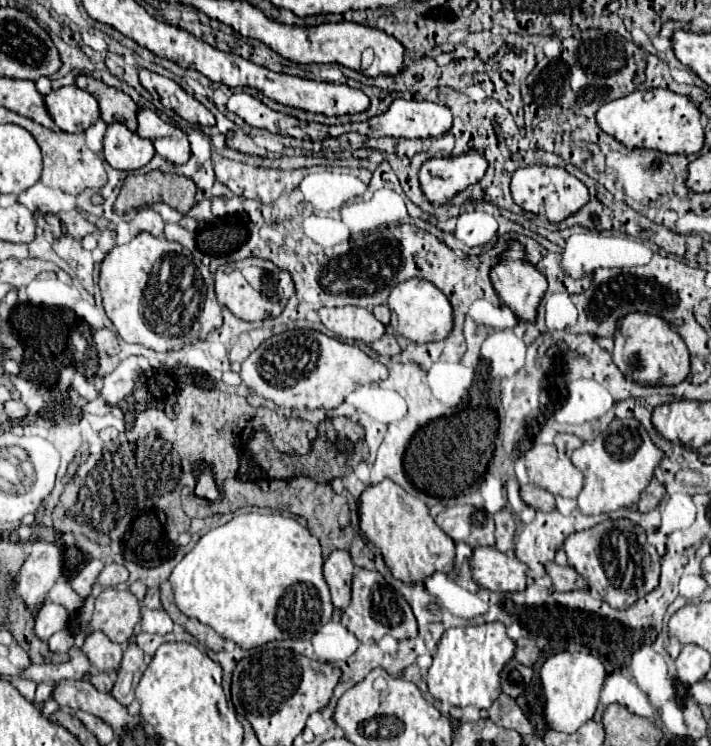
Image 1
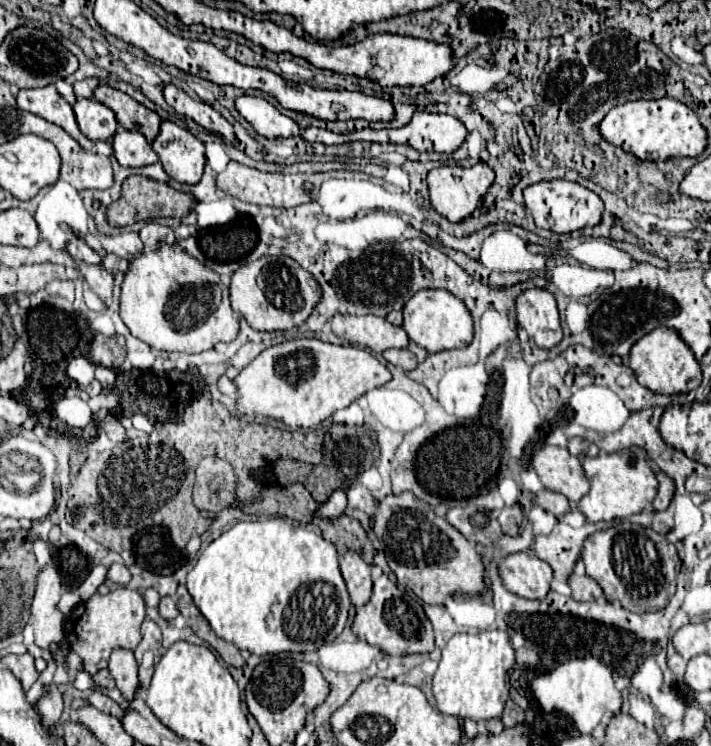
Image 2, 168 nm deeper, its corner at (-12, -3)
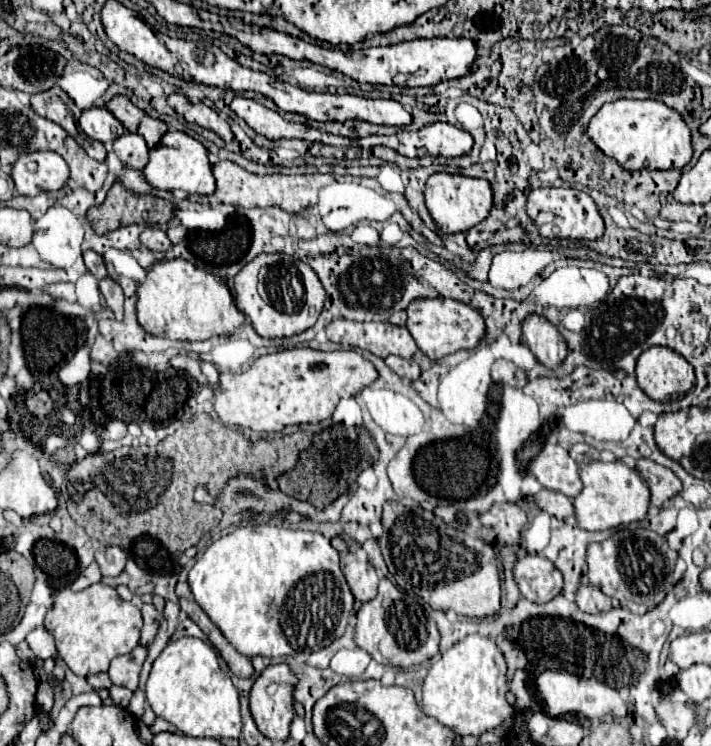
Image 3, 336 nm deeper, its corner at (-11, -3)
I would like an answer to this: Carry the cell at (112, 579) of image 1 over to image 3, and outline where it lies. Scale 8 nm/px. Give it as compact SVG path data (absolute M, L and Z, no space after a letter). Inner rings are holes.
M105 546L95 554L95 560L97 560L103 576L119 576L125 568L127 554L117 546Z

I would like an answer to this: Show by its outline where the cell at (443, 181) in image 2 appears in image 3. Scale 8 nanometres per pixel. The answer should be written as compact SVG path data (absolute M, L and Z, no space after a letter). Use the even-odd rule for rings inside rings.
M437 172L427 180L425 186L425 202L429 208L431 218L437 222L437 226L445 234L457 234L473 228L481 220L487 218L491 206L493 206L493 192L491 184L483 178L467 178L447 172Z

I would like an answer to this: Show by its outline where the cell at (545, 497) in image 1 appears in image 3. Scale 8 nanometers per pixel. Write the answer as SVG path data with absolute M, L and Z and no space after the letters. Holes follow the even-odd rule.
M541 490L539 494L535 494L535 504L545 510L547 514L555 516L557 520L563 520L567 516L573 514L573 502L571 498L559 494L559 492L553 492L553 490Z

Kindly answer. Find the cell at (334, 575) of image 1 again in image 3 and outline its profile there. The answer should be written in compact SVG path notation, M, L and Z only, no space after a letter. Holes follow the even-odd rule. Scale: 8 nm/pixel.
M345 554L341 556L341 570L347 578L347 584L359 602L367 602L375 598L377 594L377 584L379 578L375 574L375 568L369 562L359 562L355 554Z

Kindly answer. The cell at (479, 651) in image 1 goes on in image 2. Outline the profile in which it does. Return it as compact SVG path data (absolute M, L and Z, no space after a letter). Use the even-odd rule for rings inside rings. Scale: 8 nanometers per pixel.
M484 630L478 634L456 634L450 638L442 650L438 670L432 680L432 694L436 700L436 710L440 714L450 714L460 720L470 718L492 720L500 718L504 704L508 700L506 674L514 666L514 650L510 638L502 630Z

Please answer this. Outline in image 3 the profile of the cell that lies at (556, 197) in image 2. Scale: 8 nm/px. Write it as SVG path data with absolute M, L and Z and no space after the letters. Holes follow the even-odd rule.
M537 188L527 196L527 214L545 238L597 240L603 236L603 218L595 200L575 188Z

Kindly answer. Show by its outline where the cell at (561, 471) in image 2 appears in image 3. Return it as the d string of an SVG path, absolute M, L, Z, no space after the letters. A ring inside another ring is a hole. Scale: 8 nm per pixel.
M547 442L543 450L531 460L529 470L541 482L542 490L555 490L569 498L575 498L583 490L577 462L559 444Z

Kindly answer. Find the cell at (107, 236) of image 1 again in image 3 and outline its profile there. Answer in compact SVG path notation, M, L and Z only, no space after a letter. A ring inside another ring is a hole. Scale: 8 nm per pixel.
M107 276L99 282L99 288L101 288L101 294L105 296L107 306L113 312L113 316L117 320L121 320L123 318L123 290L121 290L119 282L113 280L111 276Z

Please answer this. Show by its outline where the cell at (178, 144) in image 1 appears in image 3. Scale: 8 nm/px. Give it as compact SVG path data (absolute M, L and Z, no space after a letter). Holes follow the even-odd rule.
M179 130L167 132L149 152L149 164L143 168L143 174L151 186L161 190L185 190L189 194L211 194L215 190L215 178L211 174L205 146Z

